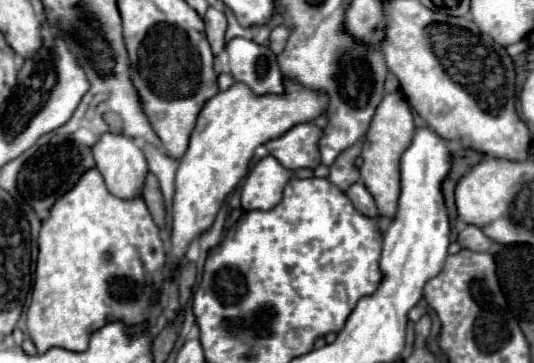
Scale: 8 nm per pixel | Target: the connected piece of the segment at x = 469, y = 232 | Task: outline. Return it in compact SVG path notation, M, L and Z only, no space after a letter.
M467 225L461 233L459 233L459 245L465 247L465 249L471 249L471 251L489 251L493 241L489 237L483 235L483 231L475 225Z

